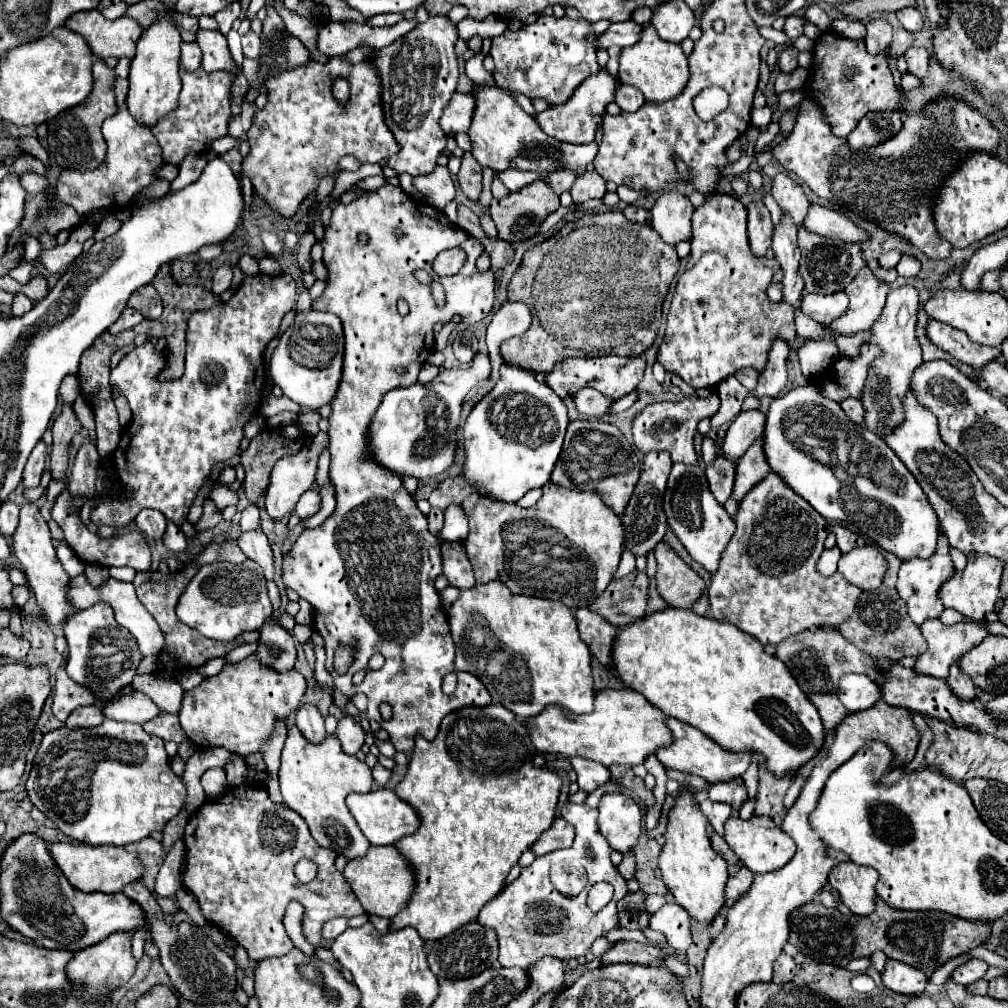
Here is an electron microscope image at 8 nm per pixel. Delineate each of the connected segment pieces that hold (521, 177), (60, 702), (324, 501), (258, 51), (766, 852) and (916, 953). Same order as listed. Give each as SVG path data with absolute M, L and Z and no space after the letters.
M506 169L506 171L500 171L496 173L496 177L508 187L508 191L518 191L522 189L524 185L536 181L536 179L544 179L546 175L542 173L526 173L526 171L518 171L518 169Z
M66 661L56 671L56 685L54 685L54 705L52 711L60 721L66 721L68 713L80 705L102 703L88 687L72 681L66 673Z
M326 485L326 487L316 487L316 489L320 493L320 511L314 517L310 517L308 521L302 521L306 529L322 525L334 511L334 487Z
M252 29L246 35L242 35L242 51L250 59L258 59L262 55L262 41Z
M732 815L730 821L726 821L724 839L728 847L742 859L742 863L754 873L770 873L784 867L794 857L796 851L794 841L782 831L782 827L776 825L772 817L764 817L764 815L752 815L746 821Z
M876 897L874 913L866 917L844 915L838 909L824 907L820 901L810 901L790 913L788 925L788 943L818 963L846 967L852 959L868 957L874 951L884 951L890 959L922 969L928 977L948 959L980 947L990 935L990 923L986 921L966 921L962 917L934 911L900 911L888 907L880 897Z

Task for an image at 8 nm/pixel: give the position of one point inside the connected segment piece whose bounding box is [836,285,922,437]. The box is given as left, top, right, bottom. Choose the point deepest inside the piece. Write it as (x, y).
(889, 378)

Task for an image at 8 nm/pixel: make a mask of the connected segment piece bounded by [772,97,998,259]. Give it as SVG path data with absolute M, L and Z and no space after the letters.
M952 97L938 99L928 103L920 113L908 115L894 139L862 153L850 151L846 139L830 133L830 125L822 121L818 105L812 99L804 99L798 111L792 133L772 149L774 159L784 171L794 173L818 197L844 205L856 215L906 237L924 255L932 259L950 255L952 245L938 235L930 217L930 201L942 177L954 169L966 151L992 153L998 147L998 131L978 111Z

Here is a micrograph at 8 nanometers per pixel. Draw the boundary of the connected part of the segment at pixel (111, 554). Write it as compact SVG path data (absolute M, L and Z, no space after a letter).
M62 491L58 495L58 499L54 501L52 507L52 519L60 525L60 529L64 531L66 543L72 547L72 551L78 555L78 559L82 563L96 563L102 567L132 567L136 571L148 571L152 565L152 555L150 555L150 547L146 537L140 531L126 531L122 535L114 535L110 539L102 539L98 533L90 533L88 527L82 523L80 519L80 509L74 505L76 497L72 493Z

